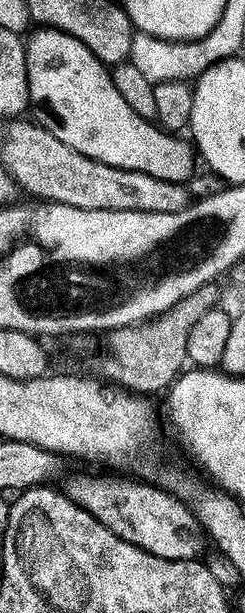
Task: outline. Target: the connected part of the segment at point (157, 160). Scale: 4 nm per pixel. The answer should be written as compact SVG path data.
M37 28L34 31L25 42L25 67L31 114L37 125L51 132L51 136L63 140L63 144L75 148L75 152L83 152L83 156L91 156L103 164L124 170L138 170L168 182L188 183L197 162L199 164L198 155L188 141L185 143L181 136L174 136L137 115L112 82L110 67L100 62L91 48L87 48L87 44L75 40L75 36L62 30Z

